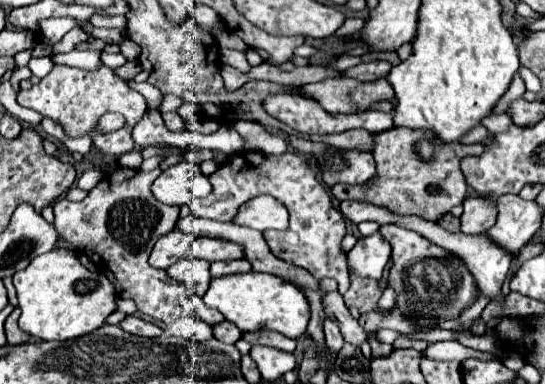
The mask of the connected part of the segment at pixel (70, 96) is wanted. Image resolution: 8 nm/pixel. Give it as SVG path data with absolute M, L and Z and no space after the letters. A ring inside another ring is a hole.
M53 66L53 70L39 84L31 86L29 90L19 90L17 102L23 107L37 110L43 116L59 122L63 126L65 134L71 138L91 136L95 148L107 156L121 156L121 154L133 150L131 128L147 112L145 98L139 92L135 92L125 80L121 80L107 66L99 66L97 70L81 70L81 68L73 68L73 66ZM105 112L123 114L127 124L121 130L105 134L105 136L95 134L93 126L97 124L99 116L103 116Z

